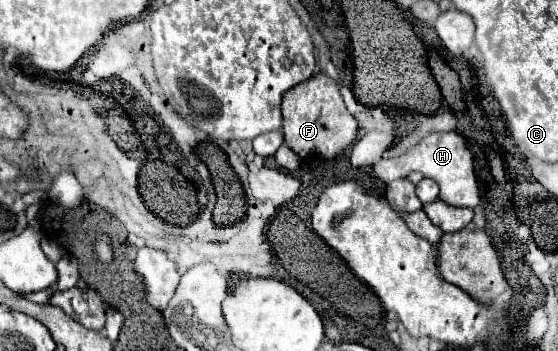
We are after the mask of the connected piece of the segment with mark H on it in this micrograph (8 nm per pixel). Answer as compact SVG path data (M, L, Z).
M432 132L424 140L420 140L416 146L412 146L408 152L404 152L398 158L380 160L374 170L376 174L386 182L386 178L392 178L392 168L406 168L422 172L426 178L432 178L440 186L440 200L448 206L458 208L476 208L480 206L480 190L474 176L474 160L470 150L466 148L466 142L456 132Z

